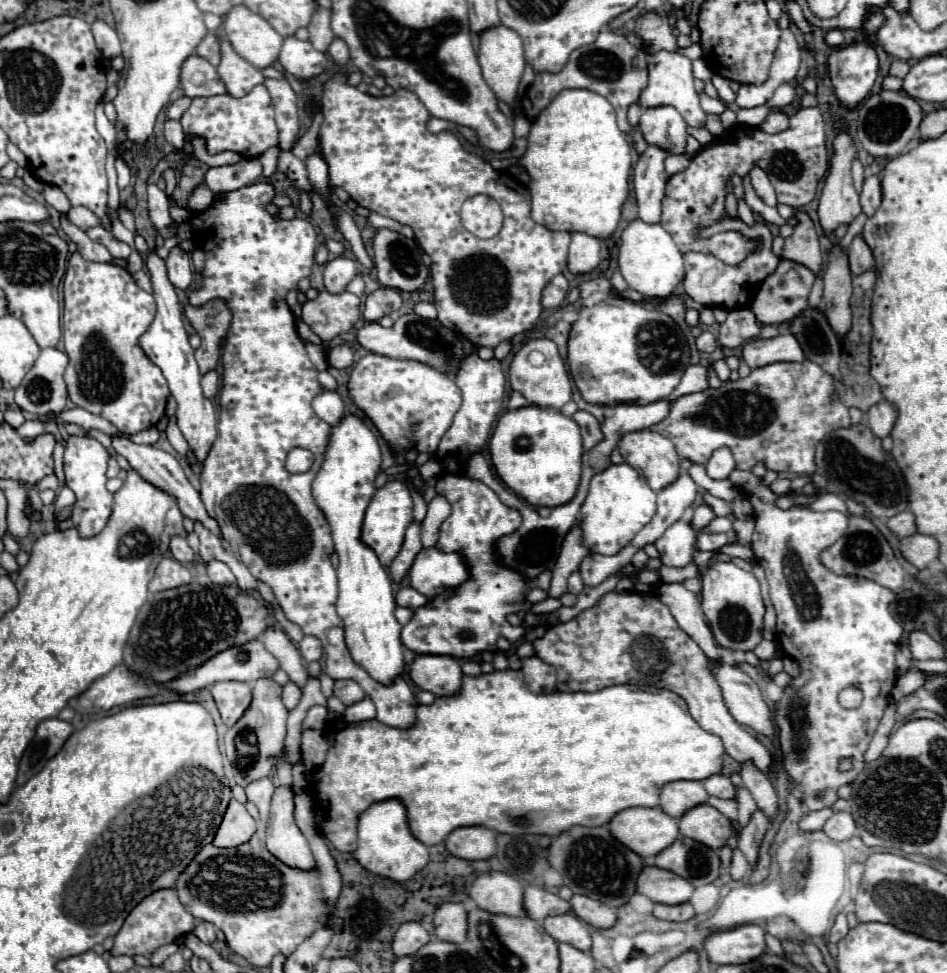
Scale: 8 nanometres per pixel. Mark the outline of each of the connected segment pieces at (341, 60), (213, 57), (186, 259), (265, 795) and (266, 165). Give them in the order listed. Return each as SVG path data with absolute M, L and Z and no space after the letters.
M335 39L331 45L329 45L329 55L331 59L337 63L337 65L345 65L349 61L349 49L345 47L345 43L341 39Z
M207 33L203 37L203 41L199 43L195 55L207 59L213 65L219 65L219 59L221 59L221 55L219 55L219 35L217 33Z
M173 247L169 251L169 257L165 259L167 265L167 275L169 281L177 287L177 289L187 289L191 285L193 279L193 261L191 261L191 253L183 251L181 247Z
M265 777L265 779L259 779L257 783L249 783L249 787L245 787L245 791L247 791L249 801L253 801L253 803L261 809L261 823L263 823L263 821L267 819L267 817L265 817L265 811L269 809L271 795L273 795L273 791L275 791L271 779Z
M272 147L259 157L263 166L262 176L264 178L269 178L276 172L279 152L280 149L278 147Z

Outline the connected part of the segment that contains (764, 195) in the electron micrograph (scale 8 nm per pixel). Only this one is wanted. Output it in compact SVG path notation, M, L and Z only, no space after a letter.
M753 167L749 177L751 177L751 185L753 185L755 193L763 199L763 203L769 207L777 207L775 191L773 191L773 185L769 183L769 177L765 175L765 171L761 171L759 167Z

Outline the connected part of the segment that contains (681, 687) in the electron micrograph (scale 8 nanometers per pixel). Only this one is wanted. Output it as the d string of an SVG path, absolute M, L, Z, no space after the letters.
M607 593L601 601L581 611L569 623L553 625L545 637L533 641L535 655L559 671L559 691L599 691L611 685L651 685L681 695L693 719L723 739L727 755L737 763L753 763L765 775L773 765L769 749L751 737L725 707L721 687L711 673L701 647L677 625L671 611L651 593Z

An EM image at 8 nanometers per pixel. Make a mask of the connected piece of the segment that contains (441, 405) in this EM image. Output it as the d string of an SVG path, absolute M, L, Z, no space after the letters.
M375 353L365 355L353 367L347 389L351 401L373 421L395 455L409 449L435 453L461 405L461 393L453 377L441 375L417 361L401 361Z

